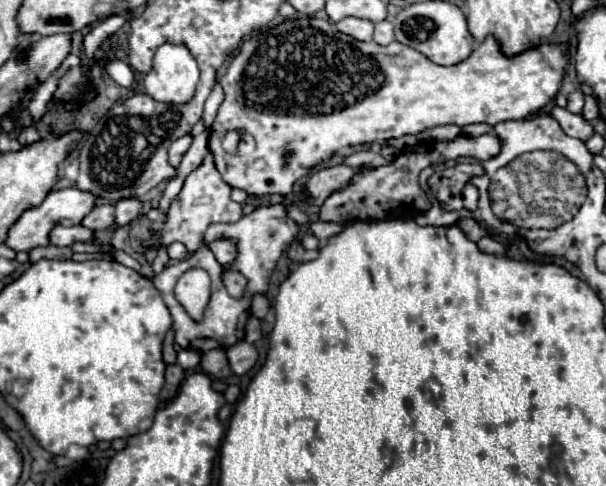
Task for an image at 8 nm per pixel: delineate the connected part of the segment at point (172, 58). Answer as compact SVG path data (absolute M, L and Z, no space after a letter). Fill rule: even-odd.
M165 43L157 49L153 67L143 79L145 93L159 103L181 105L193 99L199 81L197 61L185 45Z

